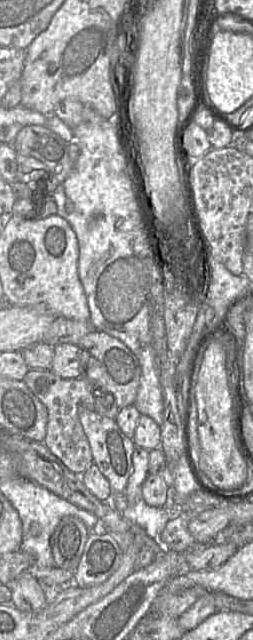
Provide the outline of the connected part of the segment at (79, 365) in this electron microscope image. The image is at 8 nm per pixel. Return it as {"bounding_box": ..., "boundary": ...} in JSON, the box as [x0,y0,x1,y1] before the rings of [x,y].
{"bounding_box":[50,343,89,379],"boundary":[[[62,343],[54,346],[54,357],[50,370],[63,379],[76,379],[84,375],[89,353],[77,345]]]}

